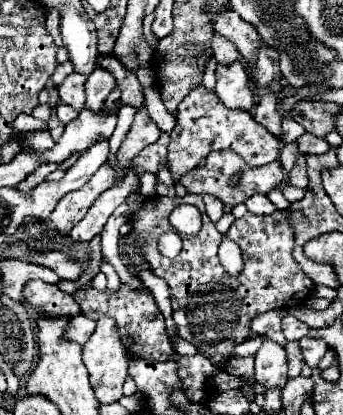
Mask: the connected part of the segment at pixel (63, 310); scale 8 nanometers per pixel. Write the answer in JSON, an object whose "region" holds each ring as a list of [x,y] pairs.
{"region":[[[40,279],[28,281],[28,285],[24,287],[24,297],[32,307],[52,317],[70,319],[80,315],[80,305],[72,299],[72,295],[62,293],[56,285],[44,283]]]}

